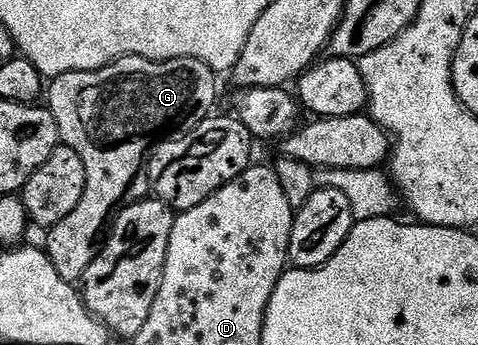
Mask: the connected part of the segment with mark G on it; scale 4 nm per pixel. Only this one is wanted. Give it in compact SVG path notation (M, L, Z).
M118 58L99 70L61 74L48 86L48 109L58 125L58 137L84 160L86 183L80 204L60 224L45 231L46 255L66 282L81 283L86 269L101 252L112 219L126 206L151 193L144 163L162 136L192 132L215 113L216 72L195 58L157 62L147 58Z

